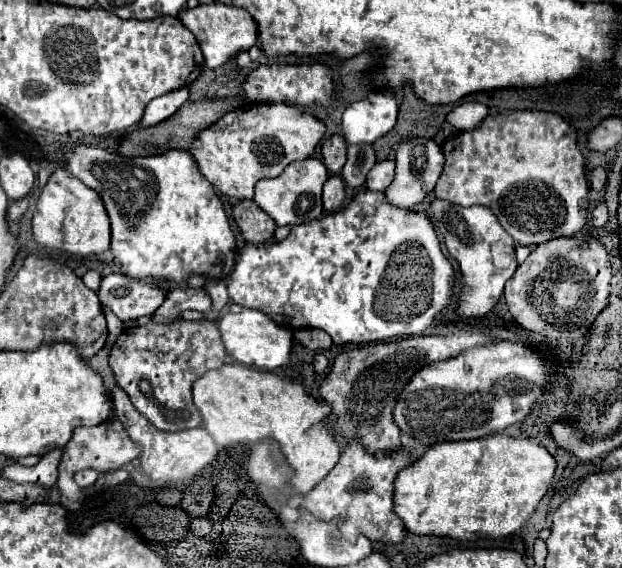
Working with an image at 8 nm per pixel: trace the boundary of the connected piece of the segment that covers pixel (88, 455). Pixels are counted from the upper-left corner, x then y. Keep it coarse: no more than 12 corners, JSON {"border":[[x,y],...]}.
{"border":[[118,418],[74,430],[58,464],[60,504],[82,506],[78,470],[112,472],[142,446]]}

